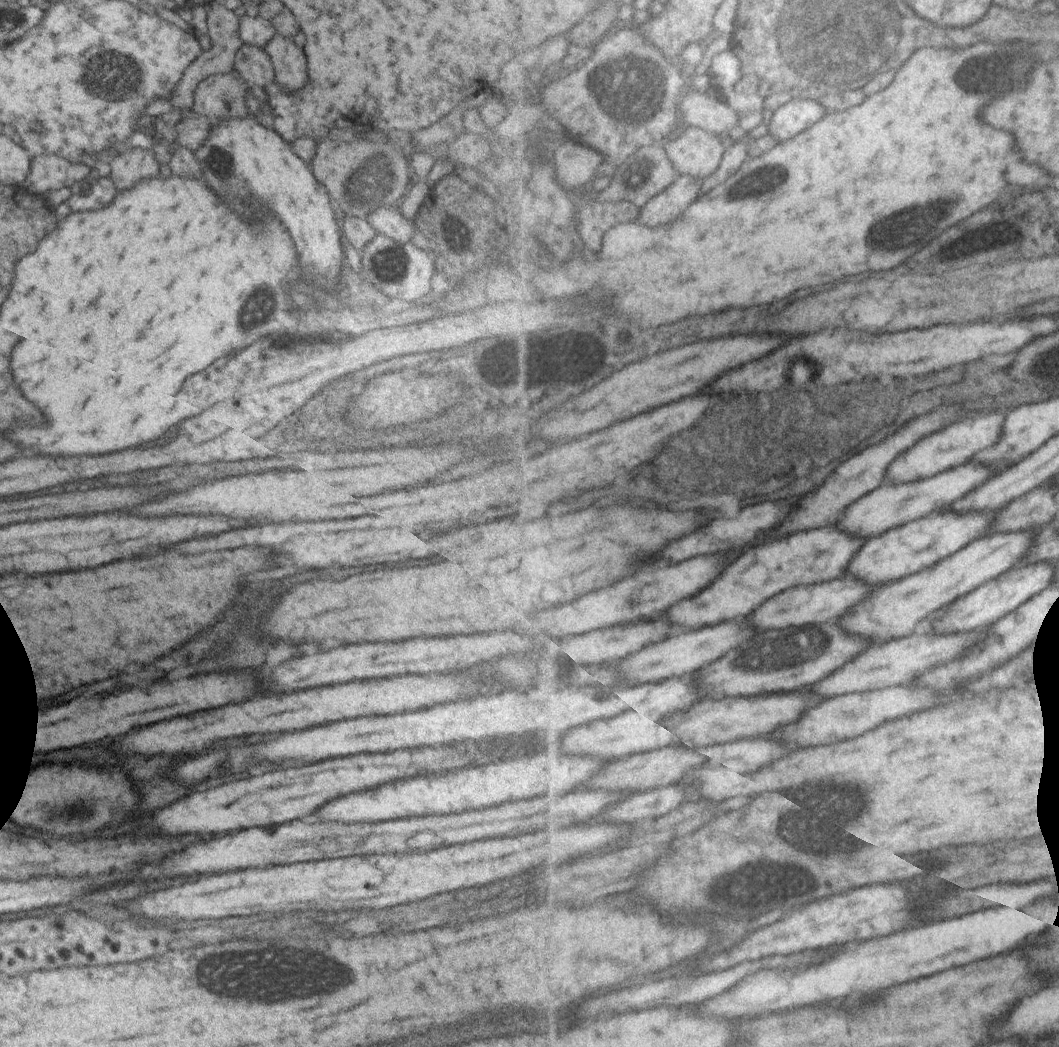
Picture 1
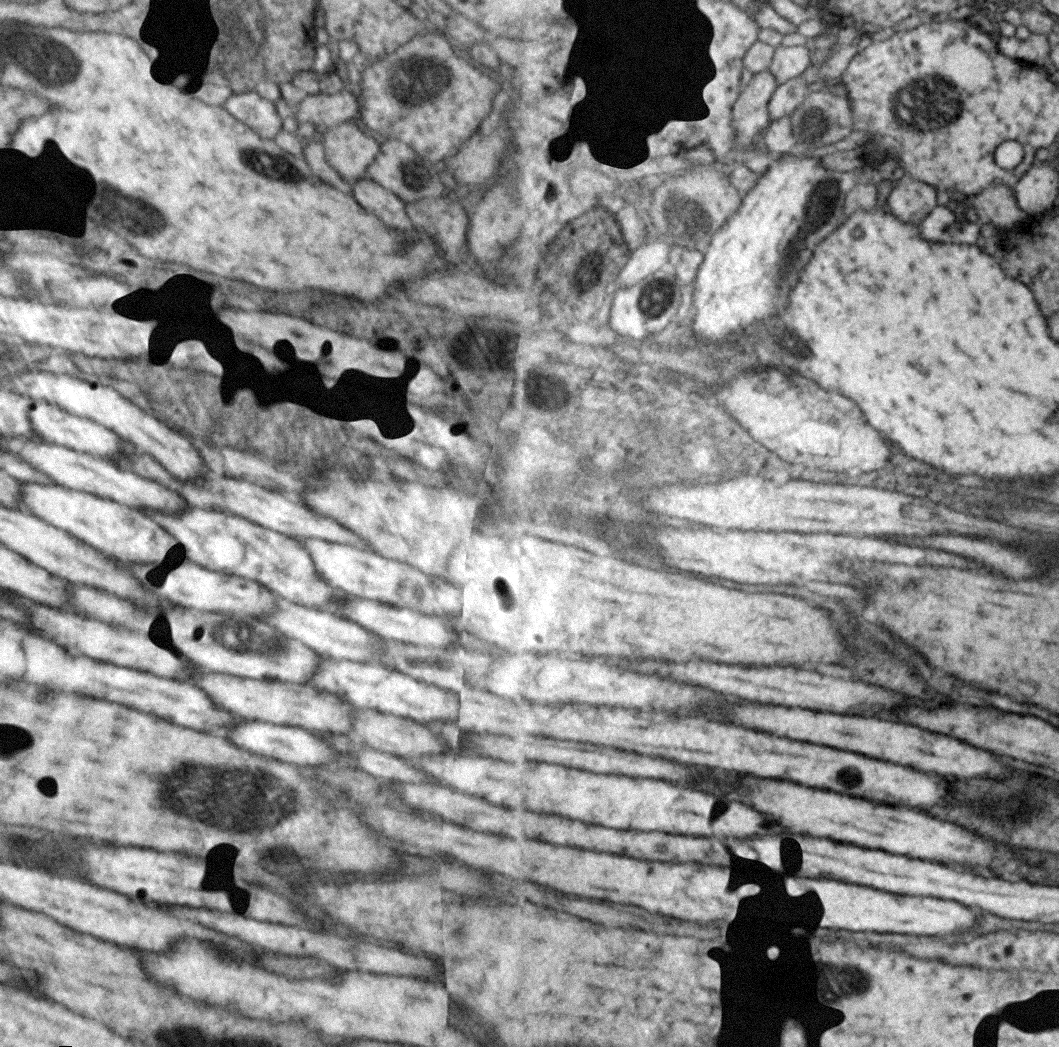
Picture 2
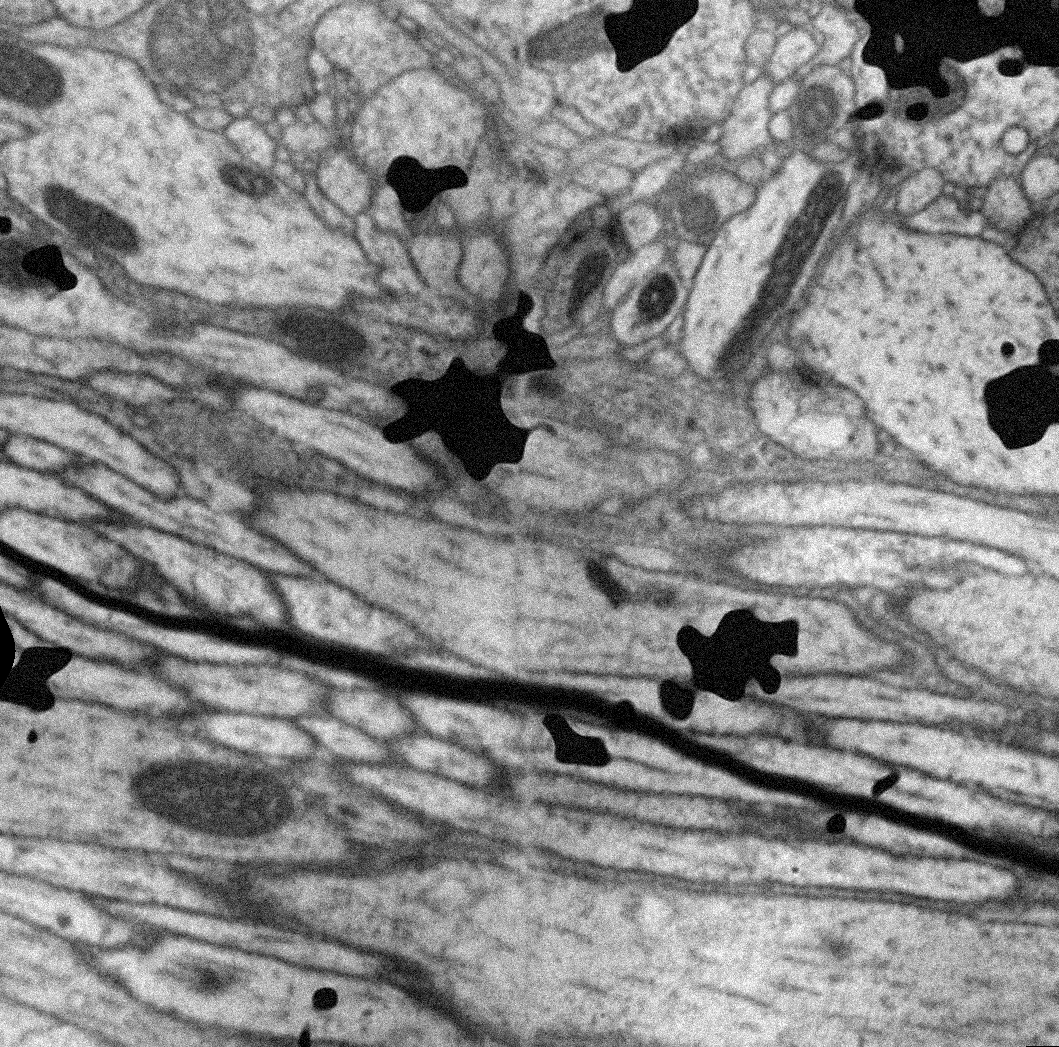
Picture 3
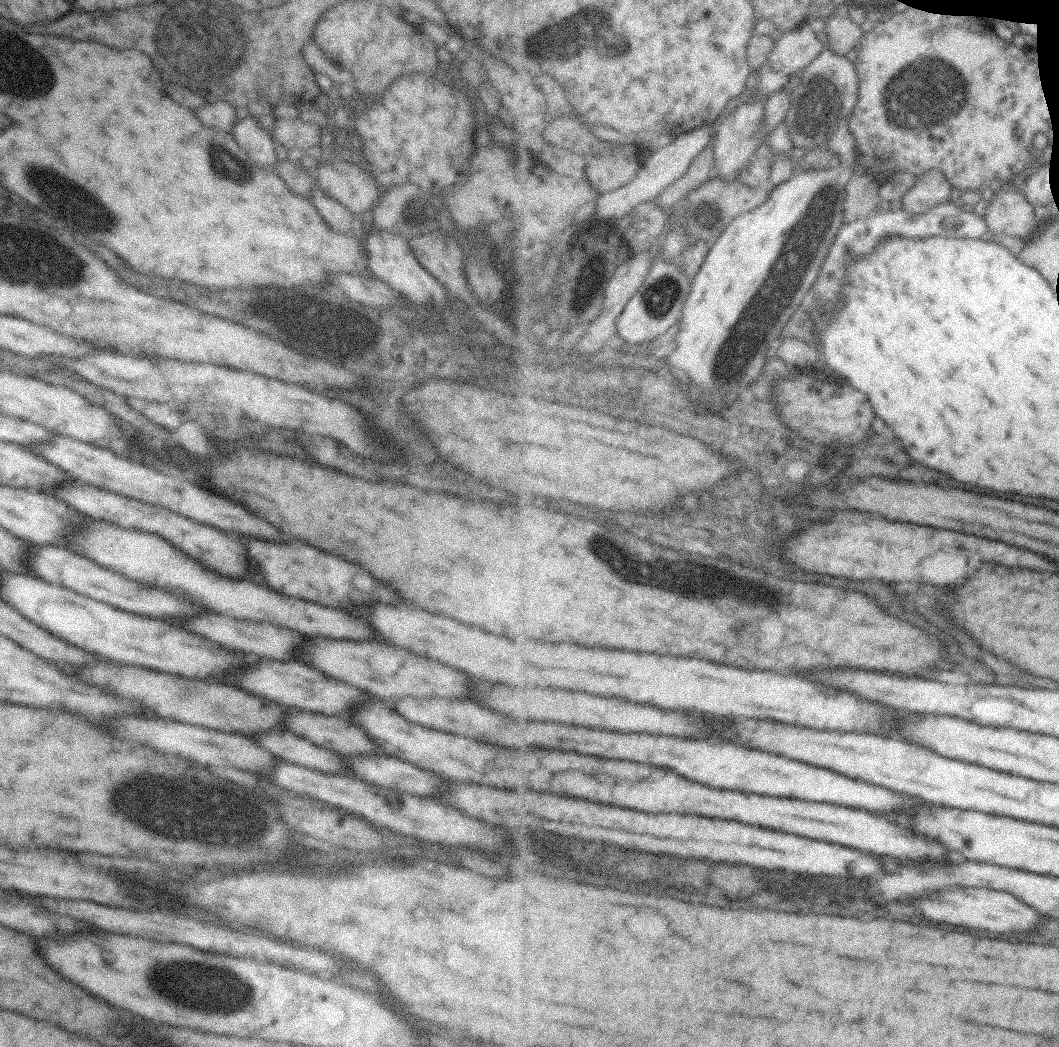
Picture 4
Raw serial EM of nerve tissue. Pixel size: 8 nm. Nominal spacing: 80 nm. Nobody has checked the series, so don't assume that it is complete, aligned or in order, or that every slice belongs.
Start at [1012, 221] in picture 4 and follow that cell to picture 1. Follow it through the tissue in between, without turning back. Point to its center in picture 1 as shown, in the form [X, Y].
[47, 172]

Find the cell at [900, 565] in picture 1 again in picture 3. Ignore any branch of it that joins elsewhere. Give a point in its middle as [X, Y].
[72, 550]

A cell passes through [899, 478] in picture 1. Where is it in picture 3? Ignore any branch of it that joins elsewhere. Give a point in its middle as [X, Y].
[33, 454]

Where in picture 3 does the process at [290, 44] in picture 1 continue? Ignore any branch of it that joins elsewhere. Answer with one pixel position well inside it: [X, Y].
[746, 130]

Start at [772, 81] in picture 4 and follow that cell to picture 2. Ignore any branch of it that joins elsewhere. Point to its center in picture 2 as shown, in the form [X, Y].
[788, 62]

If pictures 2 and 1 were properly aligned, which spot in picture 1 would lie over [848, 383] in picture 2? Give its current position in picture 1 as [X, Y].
[194, 358]

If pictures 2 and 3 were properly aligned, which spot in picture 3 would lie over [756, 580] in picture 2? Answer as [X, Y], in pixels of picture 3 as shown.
[754, 579]

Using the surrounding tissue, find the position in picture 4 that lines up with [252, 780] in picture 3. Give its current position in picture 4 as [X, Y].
[247, 797]

